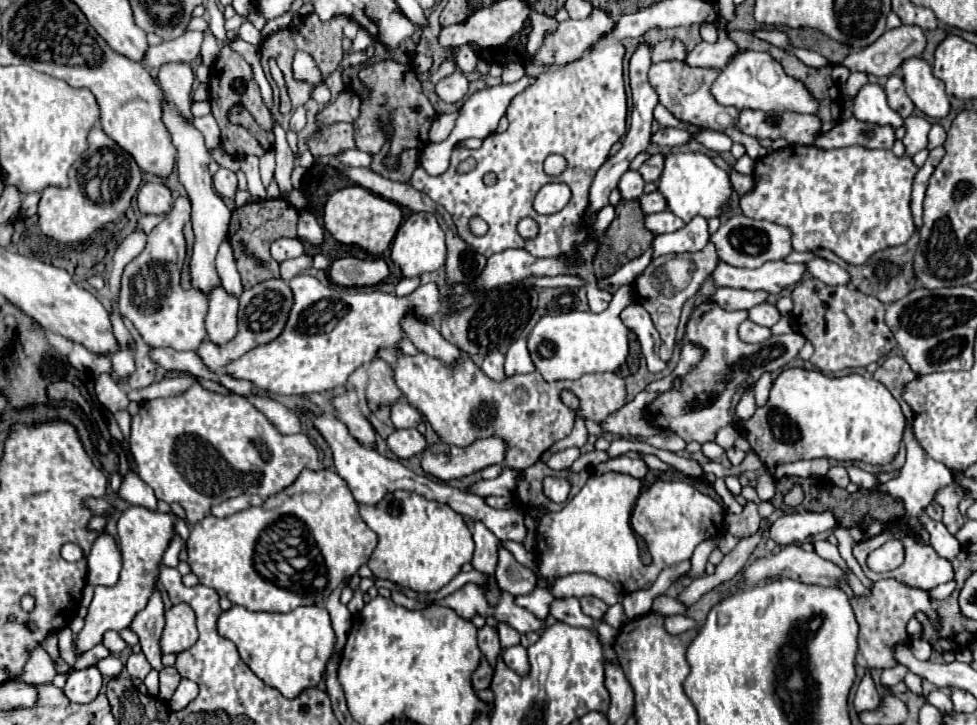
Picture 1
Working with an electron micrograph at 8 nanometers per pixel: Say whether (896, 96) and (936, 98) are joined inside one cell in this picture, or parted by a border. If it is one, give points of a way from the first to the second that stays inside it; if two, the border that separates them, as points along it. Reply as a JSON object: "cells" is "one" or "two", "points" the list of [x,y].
{"cells":"two","points":[[899,72],[900,75],[903,77],[907,94],[909,95],[909,98],[911,98],[911,100],[913,101],[913,104],[915,104],[916,110]]}

